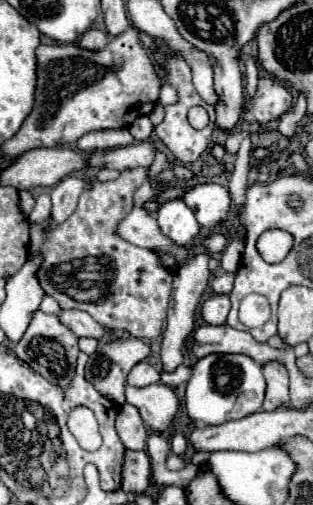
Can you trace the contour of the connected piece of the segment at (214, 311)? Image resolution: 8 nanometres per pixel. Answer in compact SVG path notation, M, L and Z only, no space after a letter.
M212 295L202 303L202 317L208 325L224 325L230 311L228 295Z

